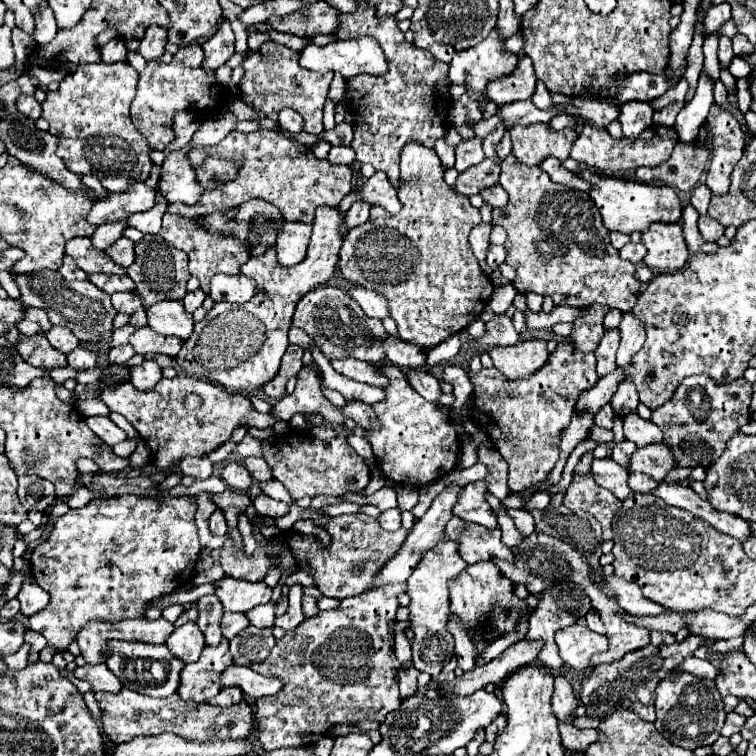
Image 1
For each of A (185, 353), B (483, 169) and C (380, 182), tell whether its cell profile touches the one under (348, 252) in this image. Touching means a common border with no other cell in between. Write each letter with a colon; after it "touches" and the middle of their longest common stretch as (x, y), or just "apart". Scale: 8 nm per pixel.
A: touches (339, 251)
B: touches (460, 192)
C: touches (390, 212)

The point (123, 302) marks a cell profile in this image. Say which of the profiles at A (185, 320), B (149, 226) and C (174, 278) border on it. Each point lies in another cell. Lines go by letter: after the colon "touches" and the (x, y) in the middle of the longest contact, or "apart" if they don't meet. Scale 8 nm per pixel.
A: touches (146, 316)
B: apart
C: touches (140, 298)

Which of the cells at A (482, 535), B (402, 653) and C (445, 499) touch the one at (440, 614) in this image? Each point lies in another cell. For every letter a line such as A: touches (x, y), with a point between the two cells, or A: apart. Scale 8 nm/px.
A: touches (458, 549)
B: touches (410, 651)
C: touches (422, 556)

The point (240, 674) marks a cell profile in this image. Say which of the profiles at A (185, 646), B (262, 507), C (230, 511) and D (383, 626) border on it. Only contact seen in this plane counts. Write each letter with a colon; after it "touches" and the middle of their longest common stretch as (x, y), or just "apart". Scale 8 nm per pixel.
A: apart
B: apart
C: apart
D: touches (267, 675)

